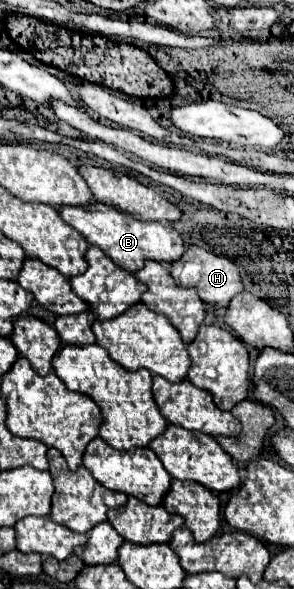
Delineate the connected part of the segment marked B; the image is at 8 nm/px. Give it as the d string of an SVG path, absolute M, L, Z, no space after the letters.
M97 204L95 208L75 208L75 206L61 206L59 216L73 226L77 232L81 232L93 246L99 246L107 256L121 268L129 272L137 272L143 268L145 260L155 262L175 262L183 256L187 250L185 242L177 234L177 230L171 224L165 222L141 222L131 218L129 214L123 214L111 206Z

